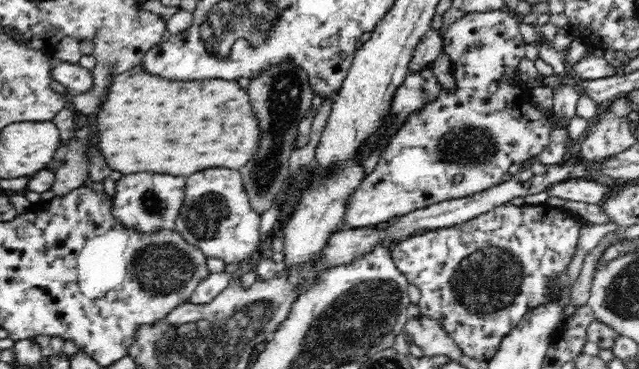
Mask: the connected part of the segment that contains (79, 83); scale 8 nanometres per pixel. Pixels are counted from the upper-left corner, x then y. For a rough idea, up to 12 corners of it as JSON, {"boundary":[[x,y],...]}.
{"boundary":[[50,57],[50,79],[71,94],[89,90],[89,69]]}

